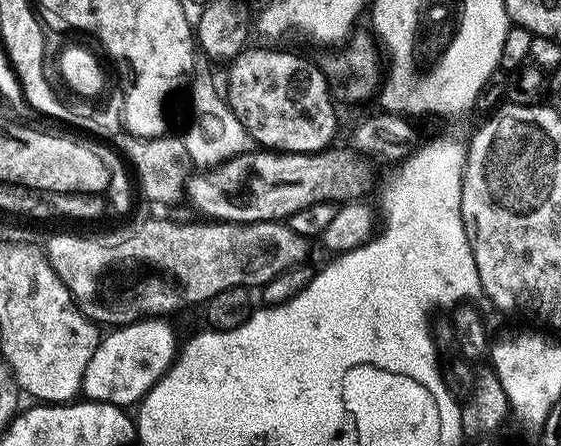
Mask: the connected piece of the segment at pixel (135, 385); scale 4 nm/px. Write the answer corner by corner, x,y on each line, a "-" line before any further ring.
143,318
130,325
119,326
99,340
96,351
85,367
81,381
81,394
85,400
108,403
114,408
129,408
139,404
146,393
173,365
178,351
176,335
165,318

